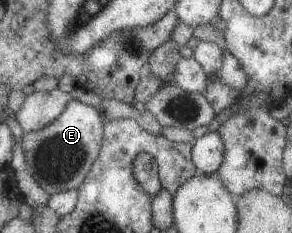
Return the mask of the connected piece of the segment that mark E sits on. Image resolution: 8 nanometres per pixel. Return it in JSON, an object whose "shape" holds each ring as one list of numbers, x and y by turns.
{"shape":[[68,100,62,113,42,129,23,133,21,147,26,169,34,181,50,196,52,193,78,189,98,157,104,117,99,108,79,100]]}

